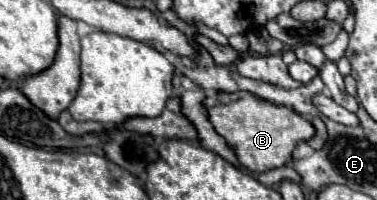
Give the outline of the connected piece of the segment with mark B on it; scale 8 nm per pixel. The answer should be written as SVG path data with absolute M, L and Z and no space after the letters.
M250 91L216 93L204 101L214 129L236 149L238 161L252 173L264 173L284 167L292 161L292 151L298 143L310 141L316 135L314 125L296 113L292 107L276 105L252 95Z

